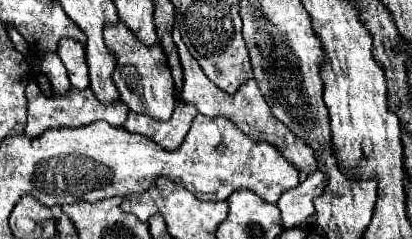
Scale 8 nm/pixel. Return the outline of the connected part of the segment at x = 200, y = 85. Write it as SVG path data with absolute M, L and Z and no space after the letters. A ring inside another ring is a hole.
M177 29L173 31L173 41L175 41L175 45L177 45L177 51L179 51L179 57L181 57L181 65L183 65L183 75L185 75L185 85L183 85L183 93L181 93L183 101L193 103L193 105L197 107L197 111L199 111L201 115L205 115L205 117L225 117L225 119L229 119L229 121L235 123L247 137L251 137L251 139L255 139L255 141L269 141L271 145L275 145L275 147L281 151L281 155L283 155L285 159L289 159L289 163L293 163L295 169L305 171L305 173L315 173L315 171L317 171L317 161L315 161L313 151L311 151L301 139L297 139L295 135L291 135L291 131L289 131L279 119L273 117L273 113L271 113L269 105L265 103L265 99L263 99L263 95L261 95L255 79L247 81L245 87L243 87L237 95L227 95L225 91L221 91L219 87L215 87L215 85L207 79L207 75L205 75L203 69L199 67L197 59L193 59L193 55L187 51L185 43L181 41L181 35L179 35Z

